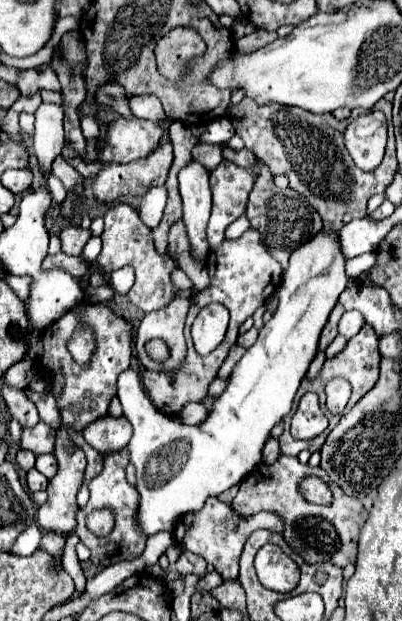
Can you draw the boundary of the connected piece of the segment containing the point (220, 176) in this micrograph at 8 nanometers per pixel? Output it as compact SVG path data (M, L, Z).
M223 160L209 176L213 192L213 210L207 226L211 251L225 240L225 228L235 222L247 208L249 192L257 180L257 170L243 170L233 162Z

